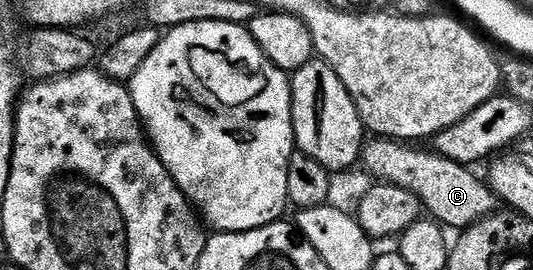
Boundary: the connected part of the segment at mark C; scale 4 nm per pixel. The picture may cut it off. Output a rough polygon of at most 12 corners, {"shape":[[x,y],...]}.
{"shape":[[386,138],[361,168],[417,194],[448,229],[496,211],[468,165]]}

